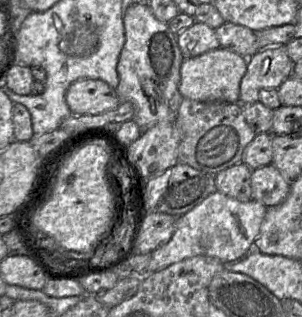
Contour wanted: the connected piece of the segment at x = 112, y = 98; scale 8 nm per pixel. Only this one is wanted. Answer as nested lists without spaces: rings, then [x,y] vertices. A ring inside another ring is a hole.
[[[80,79],[73,82],[65,96],[74,115],[97,115],[117,108],[122,102],[116,89],[100,79]]]

